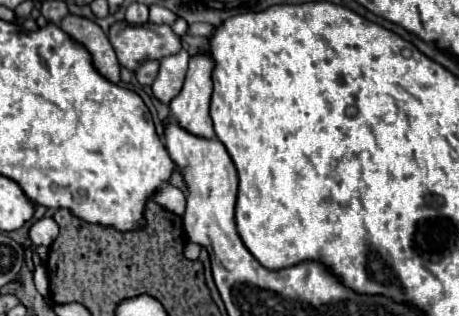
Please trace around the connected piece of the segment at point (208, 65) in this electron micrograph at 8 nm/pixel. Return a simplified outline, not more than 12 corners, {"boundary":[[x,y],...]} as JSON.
{"boundary":[[212,54],[190,56],[184,88],[170,102],[176,122],[216,136],[208,114]]}

